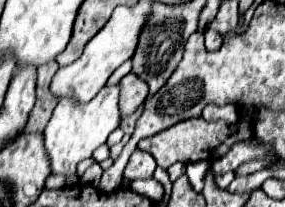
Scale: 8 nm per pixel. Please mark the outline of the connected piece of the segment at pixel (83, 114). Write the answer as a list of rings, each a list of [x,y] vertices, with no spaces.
[[[103,87],[89,103],[77,105],[73,99],[61,99],[43,131],[45,137],[45,151],[49,157],[49,167],[53,175],[63,175],[65,177],[65,187],[75,187],[79,185],[79,175],[77,175],[77,165],[91,157],[93,151],[103,145],[109,137],[111,131],[115,131],[121,123],[119,119],[119,87]]]

